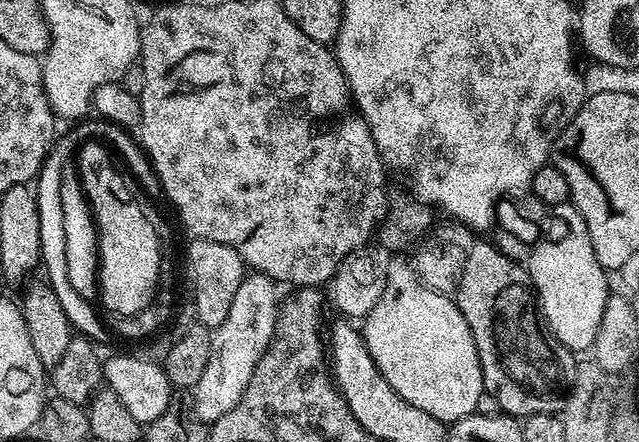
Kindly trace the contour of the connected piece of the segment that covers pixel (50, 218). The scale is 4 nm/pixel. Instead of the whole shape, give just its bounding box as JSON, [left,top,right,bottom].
[35,118,111,346]

